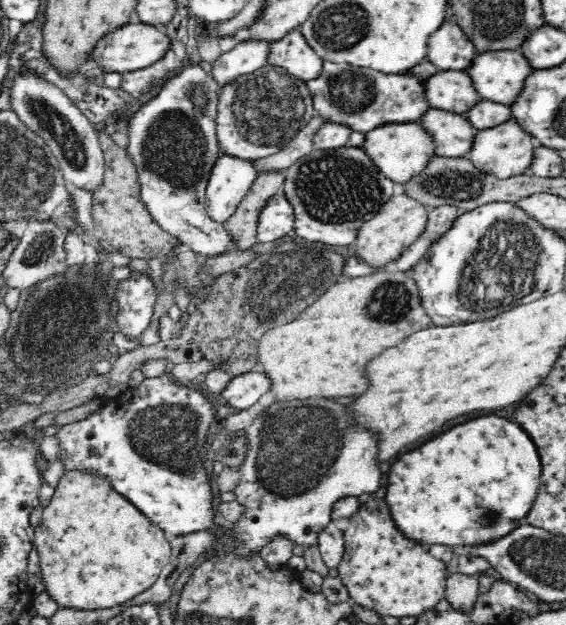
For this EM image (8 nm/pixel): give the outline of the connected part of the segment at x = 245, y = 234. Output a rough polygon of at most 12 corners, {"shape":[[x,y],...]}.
{"shape":[[286,169],[258,172],[224,222],[240,250],[258,246],[260,213]]}

